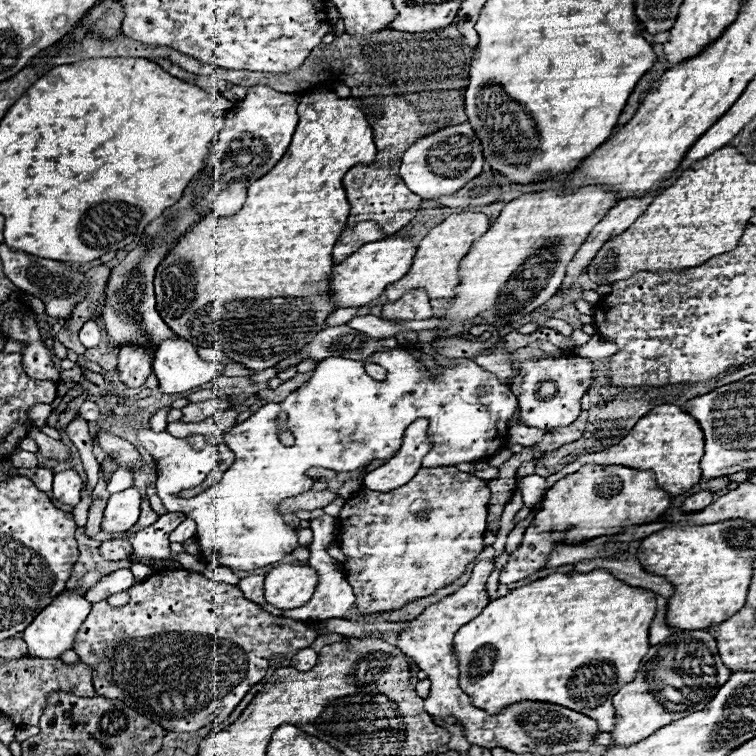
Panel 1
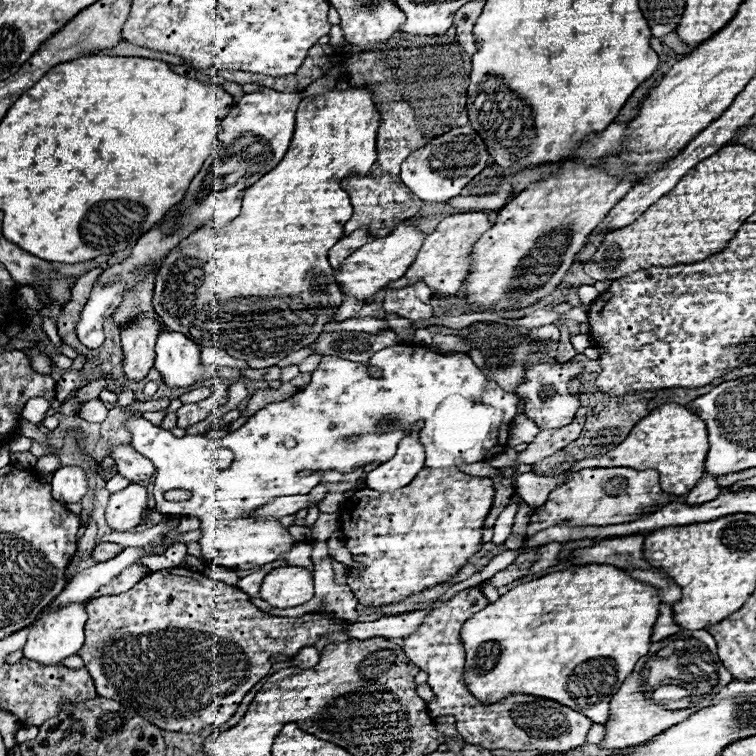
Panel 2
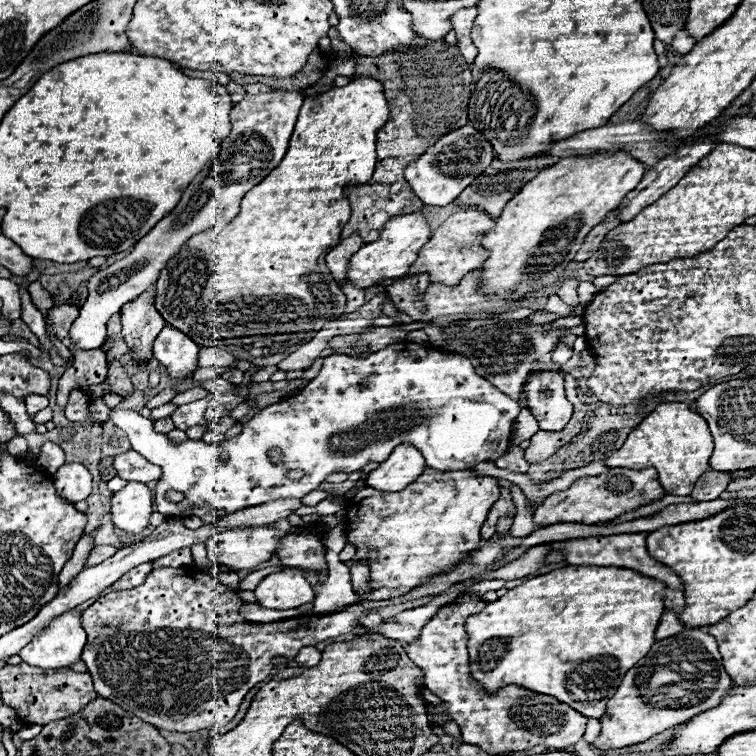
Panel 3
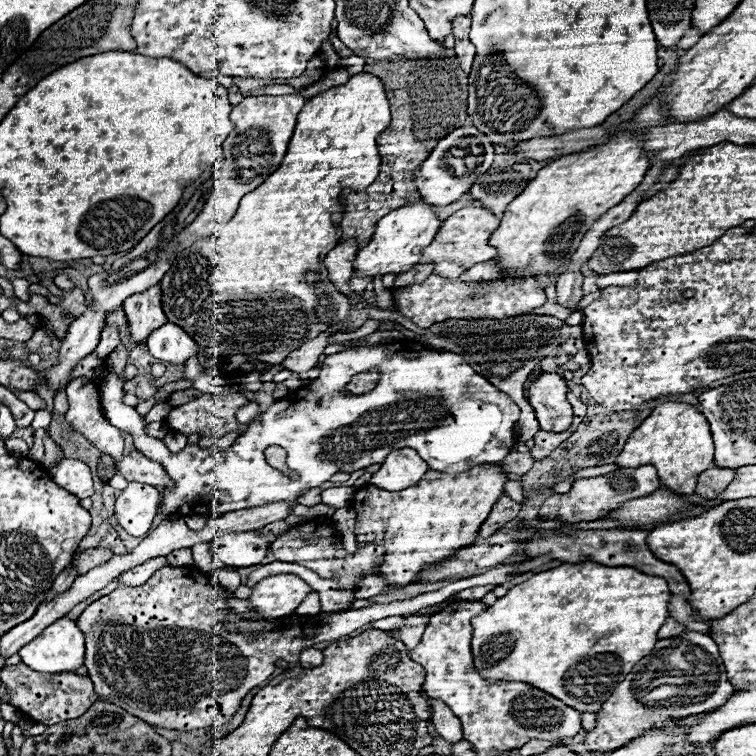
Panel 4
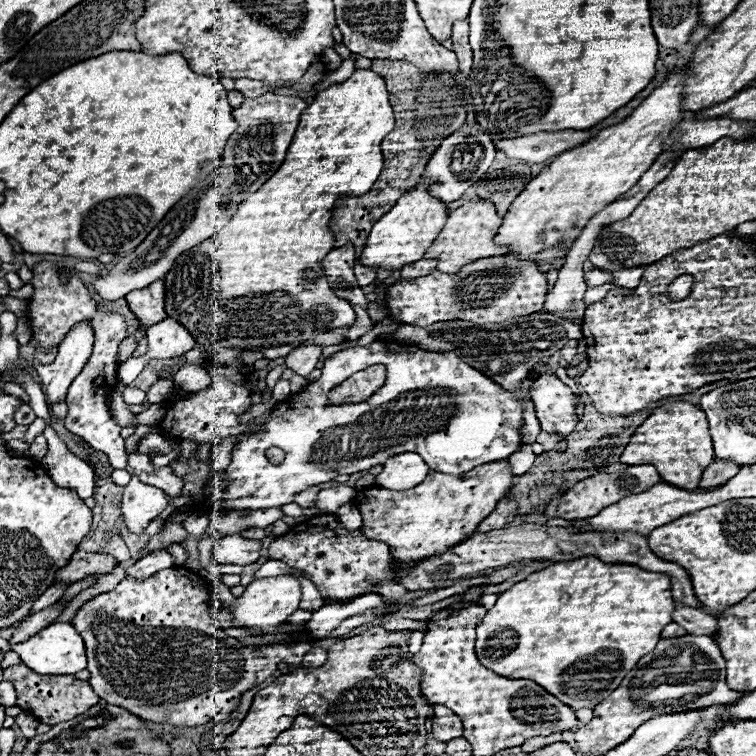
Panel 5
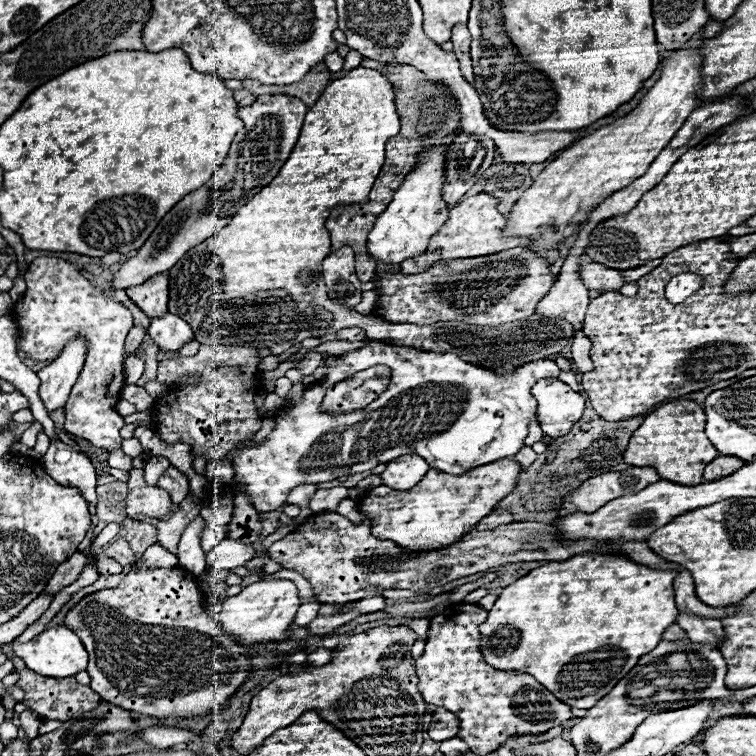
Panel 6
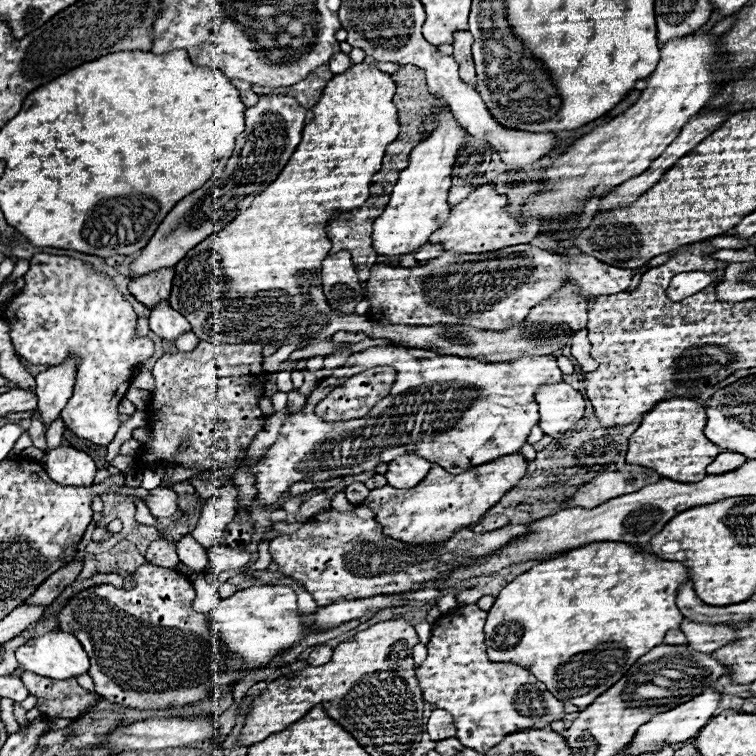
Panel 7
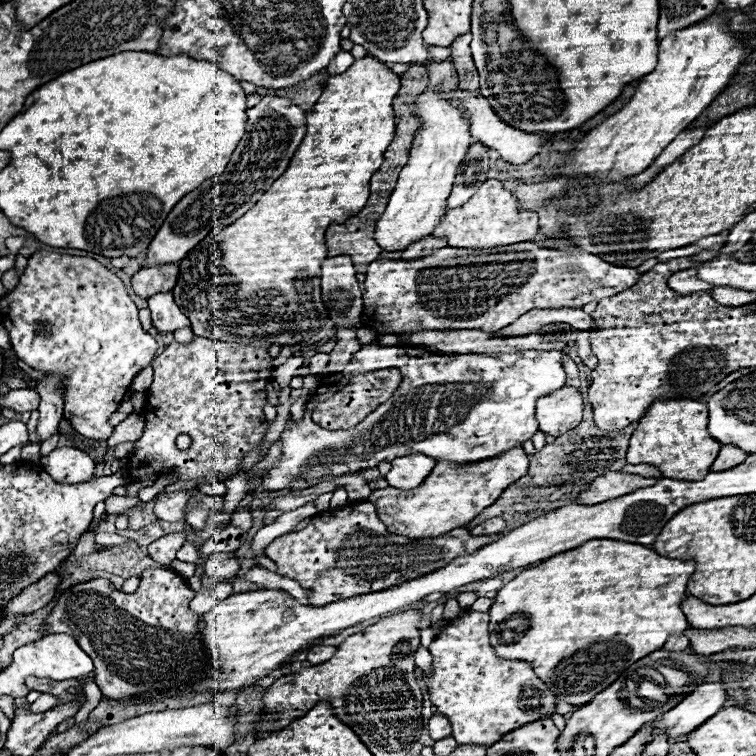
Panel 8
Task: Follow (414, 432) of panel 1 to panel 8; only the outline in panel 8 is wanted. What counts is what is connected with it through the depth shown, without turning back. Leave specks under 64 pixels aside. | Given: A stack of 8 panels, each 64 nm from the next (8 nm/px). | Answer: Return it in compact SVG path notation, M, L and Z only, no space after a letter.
M408 454L392 460L392 470L386 474L386 480L392 488L412 490L418 488L428 474L432 472L436 460L426 454Z

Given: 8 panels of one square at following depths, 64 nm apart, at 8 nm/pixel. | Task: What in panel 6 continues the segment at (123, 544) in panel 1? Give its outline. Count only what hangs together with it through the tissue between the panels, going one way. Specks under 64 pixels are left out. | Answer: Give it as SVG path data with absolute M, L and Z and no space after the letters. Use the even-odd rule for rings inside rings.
M82 552L72 554L72 558L68 558L68 562L64 562L64 564L58 566L58 570L56 570L54 576L50 578L50 582L46 584L46 588L44 588L42 594L54 596L54 594L58 594L62 588L66 588L66 586L70 586L72 582L76 582L76 578L80 576L80 572L82 572L82 568L86 566L86 562L88 562L88 560L86 560L86 554L82 554ZM96 560L96 566L98 566L98 572L100 574L122 574L122 566L118 562L112 562L112 560Z

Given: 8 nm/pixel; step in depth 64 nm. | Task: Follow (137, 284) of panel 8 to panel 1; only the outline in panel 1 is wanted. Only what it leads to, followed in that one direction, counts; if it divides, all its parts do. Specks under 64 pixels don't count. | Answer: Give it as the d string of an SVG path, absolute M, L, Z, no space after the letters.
M138 344L122 346L118 354L120 380L130 388L142 386L152 372L152 360L154 360L152 346L138 346Z

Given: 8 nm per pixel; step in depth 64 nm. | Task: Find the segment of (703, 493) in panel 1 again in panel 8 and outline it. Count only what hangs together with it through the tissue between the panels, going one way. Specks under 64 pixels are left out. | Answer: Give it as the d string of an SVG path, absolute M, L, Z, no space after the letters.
M724 444L724 446L720 448L718 458L716 458L714 464L710 466L710 470L730 470L732 466L738 466L740 462L744 462L746 456L748 456L748 454L746 454L744 450L740 450L738 446L734 446L734 444Z

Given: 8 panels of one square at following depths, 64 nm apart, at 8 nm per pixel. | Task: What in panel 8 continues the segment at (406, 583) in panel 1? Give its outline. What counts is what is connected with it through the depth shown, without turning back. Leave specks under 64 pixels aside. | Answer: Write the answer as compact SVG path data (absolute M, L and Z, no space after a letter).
M518 444L506 450L500 456L454 464L448 460L438 460L432 474L414 490L398 490L398 488L382 488L372 490L368 502L372 502L378 510L380 520L388 526L392 534L404 534L408 538L434 538L454 530L456 526L466 526L468 520L476 518L484 508L496 502L496 498L512 484L516 478L522 478L528 470L528 454Z

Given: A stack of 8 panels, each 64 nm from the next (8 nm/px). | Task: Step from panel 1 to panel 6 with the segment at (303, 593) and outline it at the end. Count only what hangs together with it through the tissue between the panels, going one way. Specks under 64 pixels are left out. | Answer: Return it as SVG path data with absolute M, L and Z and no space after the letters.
M260 580L246 586L240 594L220 602L220 628L222 632L236 636L244 648L260 648L288 638L288 628L294 624L299 607L298 589L290 580Z

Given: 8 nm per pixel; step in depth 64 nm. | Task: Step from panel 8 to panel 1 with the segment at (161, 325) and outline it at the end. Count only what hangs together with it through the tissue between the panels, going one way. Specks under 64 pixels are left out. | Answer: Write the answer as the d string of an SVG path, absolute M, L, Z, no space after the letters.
M180 336L162 340L156 348L154 374L158 376L164 394L186 392L204 386L223 372L224 364L200 360L196 346Z

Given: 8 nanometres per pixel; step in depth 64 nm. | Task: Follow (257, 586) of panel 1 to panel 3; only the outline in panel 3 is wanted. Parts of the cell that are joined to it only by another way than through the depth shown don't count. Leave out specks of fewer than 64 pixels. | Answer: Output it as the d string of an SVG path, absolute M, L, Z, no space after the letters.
M270 566L270 568L254 570L254 572L250 572L250 574L240 582L240 588L242 588L242 590L254 590L254 588L260 584L262 578L266 578L266 576L272 574L272 572L280 572L280 570L284 570L284 568L286 568L286 566Z

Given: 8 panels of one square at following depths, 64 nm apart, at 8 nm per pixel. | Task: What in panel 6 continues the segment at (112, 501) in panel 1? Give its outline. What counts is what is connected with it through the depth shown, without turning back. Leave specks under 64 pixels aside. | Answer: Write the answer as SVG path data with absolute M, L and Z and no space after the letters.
M132 468L128 478L128 504L126 512L130 518L138 514L160 518L172 510L172 498L164 488L150 488L144 482L144 470Z

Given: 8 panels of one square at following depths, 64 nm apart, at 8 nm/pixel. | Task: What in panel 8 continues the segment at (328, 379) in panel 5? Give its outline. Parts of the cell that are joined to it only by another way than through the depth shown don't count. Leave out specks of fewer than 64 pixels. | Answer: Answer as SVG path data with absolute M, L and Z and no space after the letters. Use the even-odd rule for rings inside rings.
M366 344L362 346L354 358L350 360L346 372L328 374L320 388L314 392L314 396L306 404L306 412L300 424L292 422L282 432L282 460L278 466L270 468L268 474L262 476L266 490L280 490L286 488L286 480L296 478L320 478L320 476L338 476L348 472L358 472L366 468L378 466L382 460L392 462L398 456L422 452L436 460L452 460L458 464L464 462L478 462L492 456L498 456L506 450L510 450L516 444L522 444L532 438L532 434L538 430L534 408L536 400L540 396L548 396L550 392L558 390L566 382L566 372L562 366L562 356L566 352L562 350L522 350L514 354L498 354L498 356L486 356L486 354L460 354L460 356L448 356L448 354L432 354L418 346L380 346L380 344ZM382 368L398 368L402 372L402 386L396 390L396 396L388 400L384 406L374 410L364 422L354 426L352 430L338 430L330 432L312 422L312 412L316 404L320 404L328 396L330 388L340 388L348 384L350 378L358 374L368 374L372 370Z

